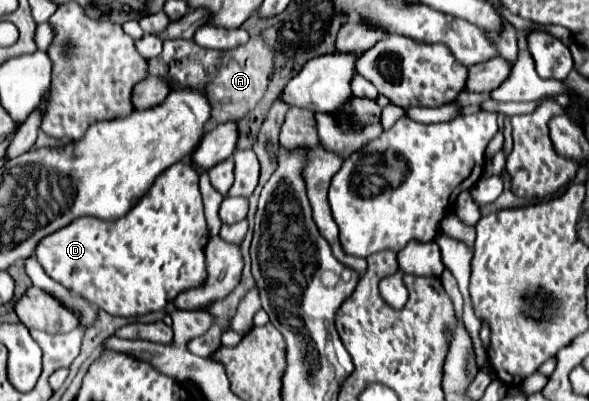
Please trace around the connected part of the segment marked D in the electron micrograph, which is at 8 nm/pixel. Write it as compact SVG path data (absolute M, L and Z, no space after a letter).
M180 160L154 180L152 188L124 218L116 222L76 218L72 226L64 226L64 230L58 230L40 242L36 248L36 260L42 264L50 278L84 296L96 308L112 316L142 316L166 308L166 304L172 302L180 292L198 288L206 282L208 272L204 246L208 244L208 238L202 196L198 190L198 172L190 160Z

